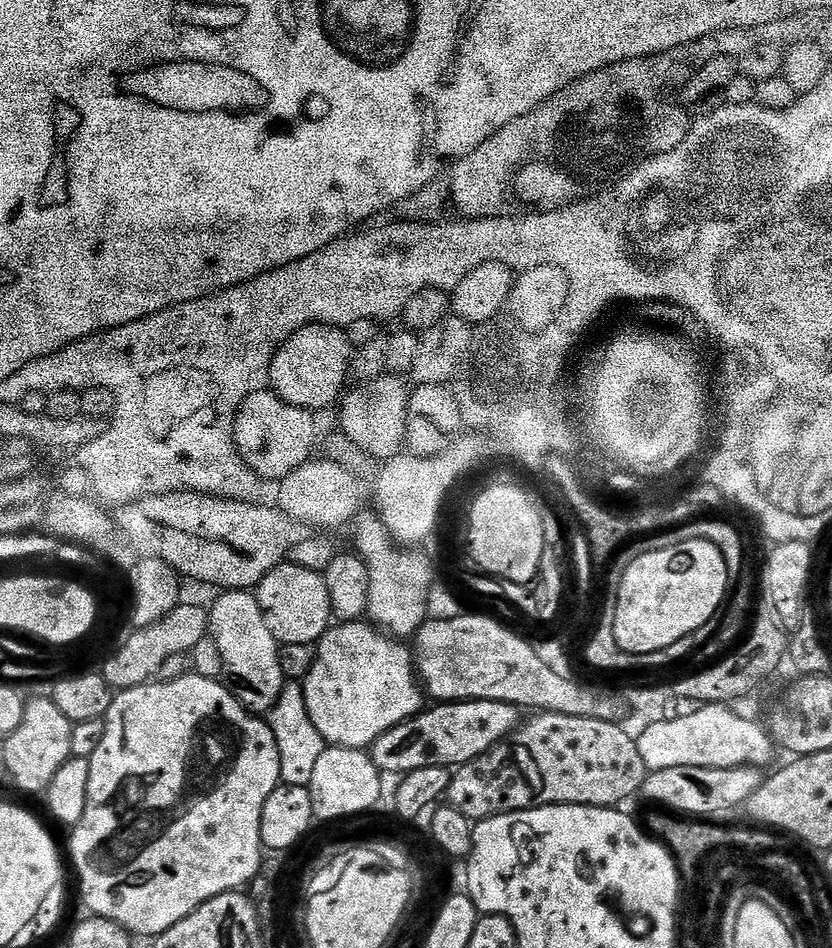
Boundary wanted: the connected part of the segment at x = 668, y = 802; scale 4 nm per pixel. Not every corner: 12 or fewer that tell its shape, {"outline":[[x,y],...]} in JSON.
{"outline":[[674,766],[642,796],[684,818],[747,805],[759,768]]}

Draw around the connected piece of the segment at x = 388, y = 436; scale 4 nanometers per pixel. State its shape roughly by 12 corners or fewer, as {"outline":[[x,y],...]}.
{"outline":[[385,374],[339,405],[339,431],[381,462],[408,439],[409,385]]}

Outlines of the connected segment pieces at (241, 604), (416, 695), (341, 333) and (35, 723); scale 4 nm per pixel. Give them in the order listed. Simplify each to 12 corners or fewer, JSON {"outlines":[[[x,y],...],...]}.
{"outlines":[[[221,591],[208,631],[226,687],[271,713],[286,681],[255,595]],[[340,622],[302,681],[329,745],[371,749],[420,715],[413,649]],[[300,328],[272,360],[287,404],[335,405],[349,383],[347,331]],[[47,695],[29,699],[3,741],[24,792],[47,793],[73,755],[73,722]]]}

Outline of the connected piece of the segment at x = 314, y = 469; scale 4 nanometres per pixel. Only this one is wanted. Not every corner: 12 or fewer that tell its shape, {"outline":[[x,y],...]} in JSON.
{"outline":[[326,458],[279,481],[280,511],[313,530],[351,525],[361,481]]}

